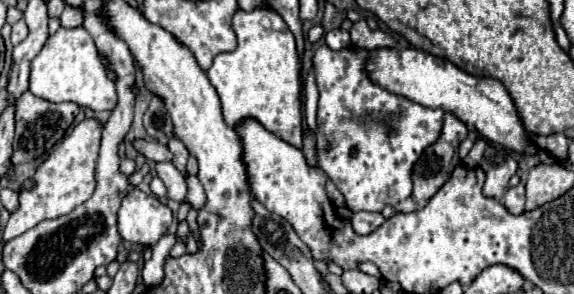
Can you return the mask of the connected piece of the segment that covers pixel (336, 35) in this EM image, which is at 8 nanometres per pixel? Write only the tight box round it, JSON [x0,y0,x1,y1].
[326,29,350,49]

